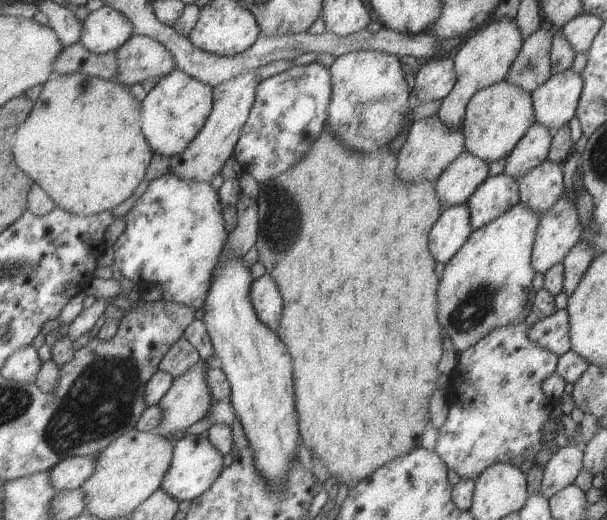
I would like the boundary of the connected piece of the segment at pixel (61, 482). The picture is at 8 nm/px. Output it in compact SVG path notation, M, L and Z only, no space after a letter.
M92 455L63 460L50 471L54 477L55 488L58 492L82 488L83 484L93 476L97 464L99 464L98 458Z

